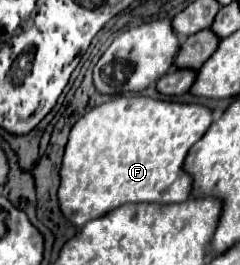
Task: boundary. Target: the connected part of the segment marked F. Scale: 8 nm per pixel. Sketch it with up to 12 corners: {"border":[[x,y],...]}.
{"border":[[117,96],[75,122],[59,210],[181,204],[199,104]]}

